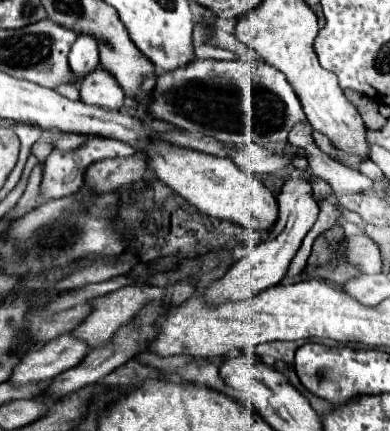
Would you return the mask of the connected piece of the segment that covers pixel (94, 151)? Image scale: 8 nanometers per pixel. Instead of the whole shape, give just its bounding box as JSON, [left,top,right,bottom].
[42,139,136,199]

